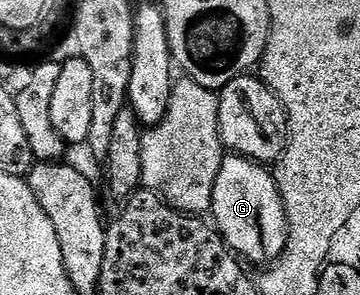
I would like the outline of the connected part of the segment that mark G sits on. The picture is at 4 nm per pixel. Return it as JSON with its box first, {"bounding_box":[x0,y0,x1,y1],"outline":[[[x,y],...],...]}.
{"bounding_box":[210,156,288,267],"outline":[[[225,156],[218,179],[214,179],[210,217],[229,249],[249,266],[268,267],[283,255],[288,242],[288,220],[275,176],[265,166],[244,157]]]}

